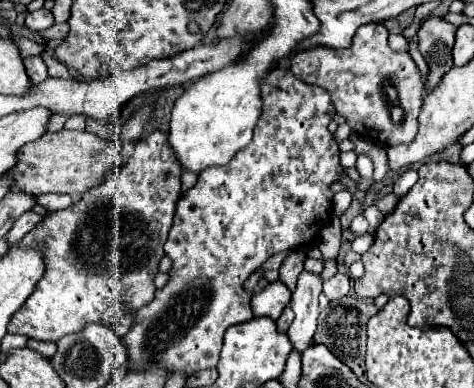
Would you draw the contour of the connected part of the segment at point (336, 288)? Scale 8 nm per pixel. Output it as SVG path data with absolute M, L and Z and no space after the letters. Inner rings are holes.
M337 273L335 277L331 277L329 281L323 283L323 295L331 301L345 297L349 289L351 289L351 279L345 273Z

